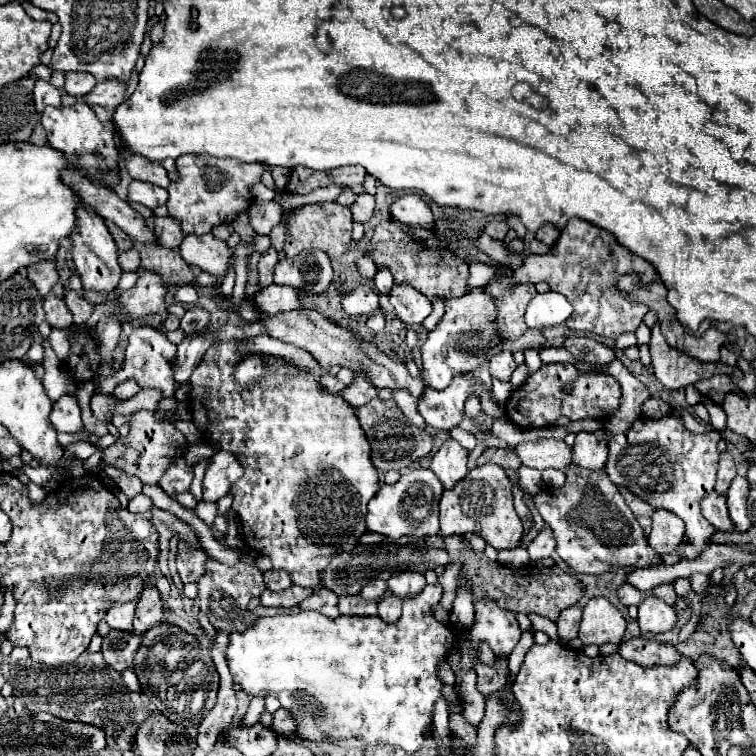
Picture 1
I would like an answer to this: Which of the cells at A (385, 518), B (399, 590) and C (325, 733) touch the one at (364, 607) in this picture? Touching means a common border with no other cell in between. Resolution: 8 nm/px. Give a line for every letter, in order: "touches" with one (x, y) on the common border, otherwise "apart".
A: apart
B: apart
C: touches (358, 615)

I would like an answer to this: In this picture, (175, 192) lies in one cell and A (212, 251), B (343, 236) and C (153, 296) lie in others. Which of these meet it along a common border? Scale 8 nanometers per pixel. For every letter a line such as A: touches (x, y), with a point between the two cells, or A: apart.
A: touches (197, 235)
B: apart
C: apart

